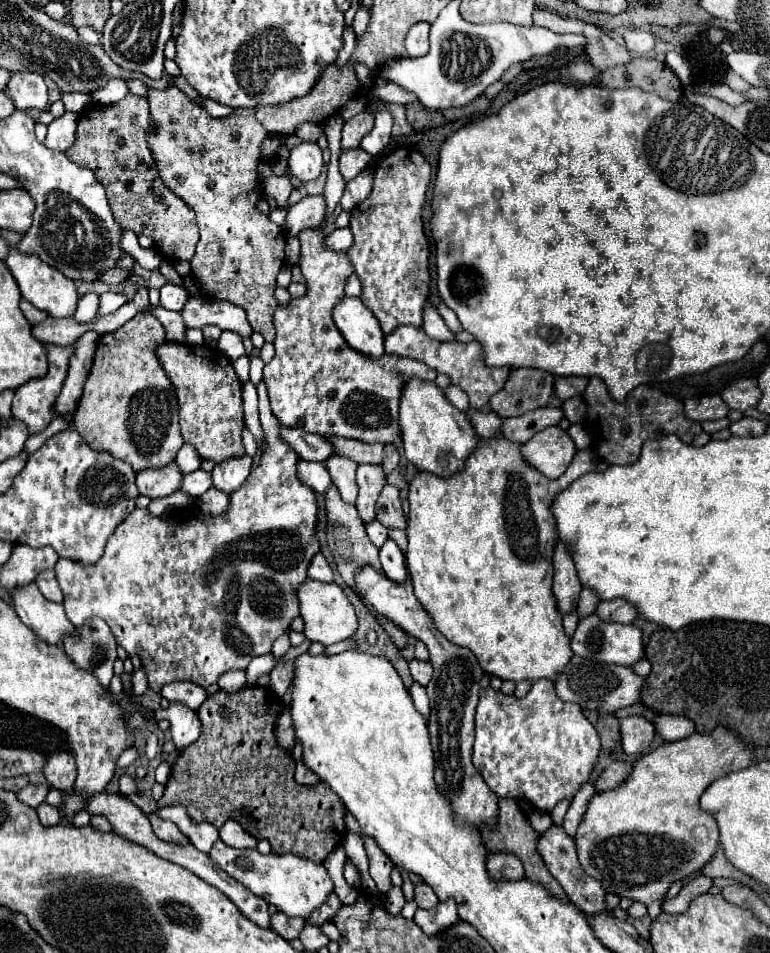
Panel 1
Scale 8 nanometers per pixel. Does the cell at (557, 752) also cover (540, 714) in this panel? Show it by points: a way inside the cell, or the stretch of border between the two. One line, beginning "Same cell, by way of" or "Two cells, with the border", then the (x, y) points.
Same cell, by way of (552, 753), (553, 732)

